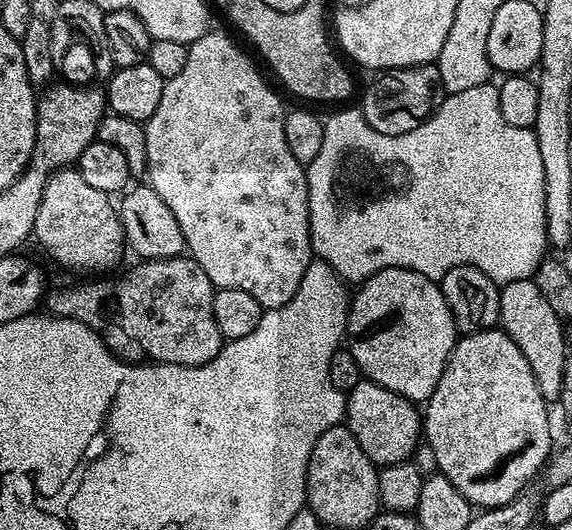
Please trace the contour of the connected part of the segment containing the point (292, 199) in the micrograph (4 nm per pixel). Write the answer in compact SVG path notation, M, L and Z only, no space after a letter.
M209 29L205 31L202 37L198 37L194 42L188 44L188 56L186 57L186 65L178 72L178 77L170 77L166 80L162 89L162 101L158 101L158 109L154 109L154 113L144 123L144 132L146 133L146 183L154 189L154 193L158 193L158 197L162 197L162 201L166 201L170 213L174 213L175 220L178 221L178 229L182 229L182 237L184 238L184 246L187 254L202 269L202 273L206 273L206 277L210 277L213 288L219 289L242 289L242 293L250 293L250 297L254 297L254 301L258 301L258 305L262 308L281 307L290 301L290 297L294 297L294 293L298 293L298 289L302 285L302 277L306 273L306 269L314 261L312 253L312 242L310 241L310 231L308 229L308 173L305 164L299 163L294 157L294 153L290 153L290 145L286 145L286 129L284 128L285 104L280 104L280 99L274 92L268 88L266 80L260 76L260 71L244 56L244 51L227 35L224 31L215 31Z

